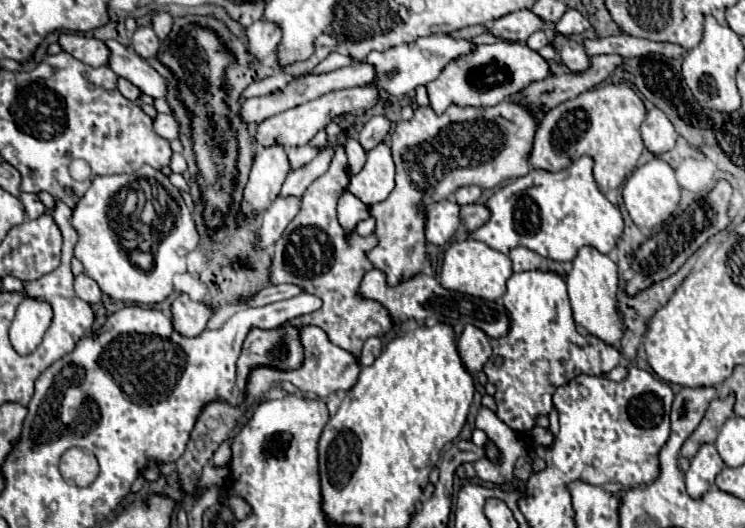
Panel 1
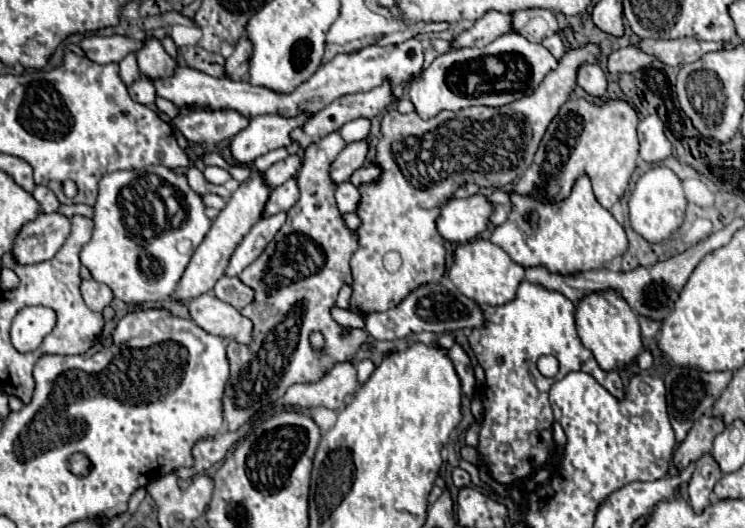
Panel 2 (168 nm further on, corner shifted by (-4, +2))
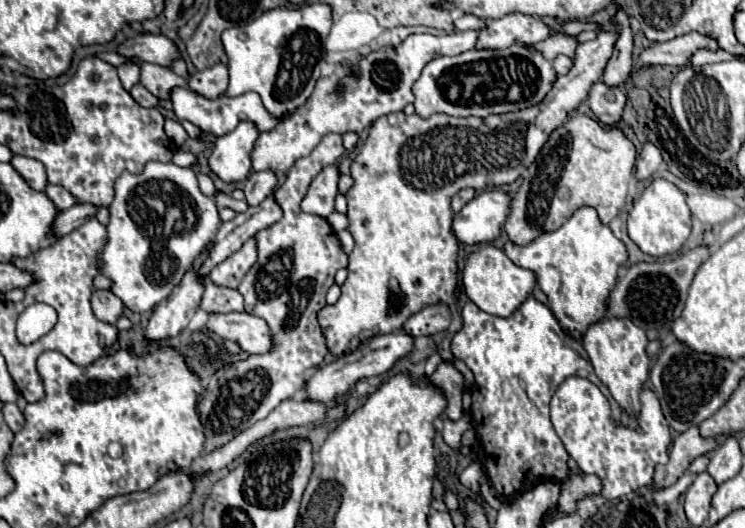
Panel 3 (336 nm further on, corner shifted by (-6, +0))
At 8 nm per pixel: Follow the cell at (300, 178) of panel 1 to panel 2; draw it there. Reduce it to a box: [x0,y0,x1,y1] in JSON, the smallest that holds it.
[263,177,297,217]

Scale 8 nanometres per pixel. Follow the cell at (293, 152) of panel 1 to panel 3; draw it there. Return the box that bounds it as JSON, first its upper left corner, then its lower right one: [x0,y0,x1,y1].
[245,171,277,205]

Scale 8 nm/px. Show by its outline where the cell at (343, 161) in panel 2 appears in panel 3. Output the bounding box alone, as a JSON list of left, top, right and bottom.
[301,165,339,217]

